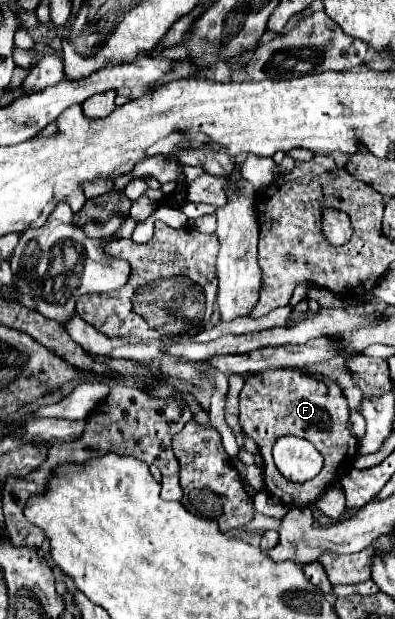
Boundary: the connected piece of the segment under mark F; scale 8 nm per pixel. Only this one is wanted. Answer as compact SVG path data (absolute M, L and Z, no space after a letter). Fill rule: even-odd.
M264 370L248 376L240 392L240 426L244 434L256 442L260 456L264 458L264 482L268 494L282 500L286 506L298 506L298 496L306 496L306 490L322 490L326 482L340 476L352 462L350 448L358 448L358 440L350 432L348 416L350 410L344 390L334 382L322 384L298 370ZM280 436L306 438L324 456L324 468L314 480L294 484L282 476L274 476L272 446Z

